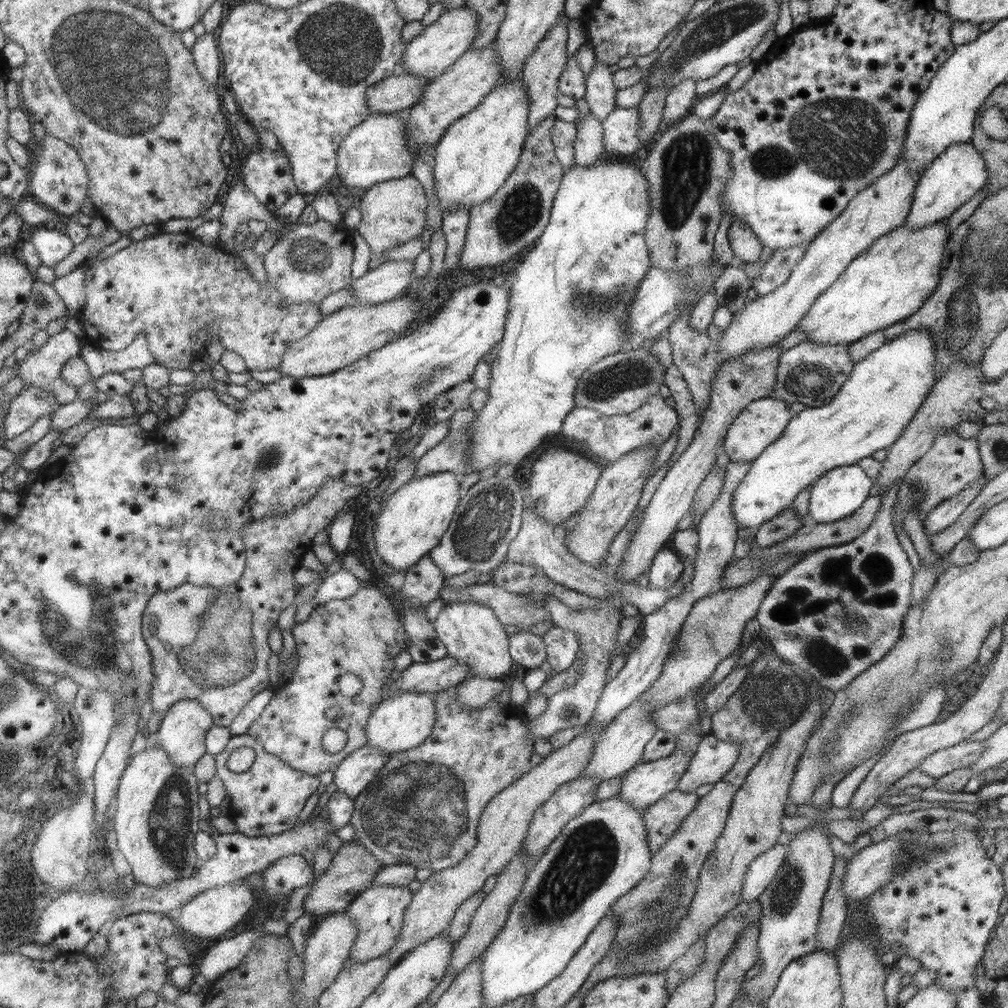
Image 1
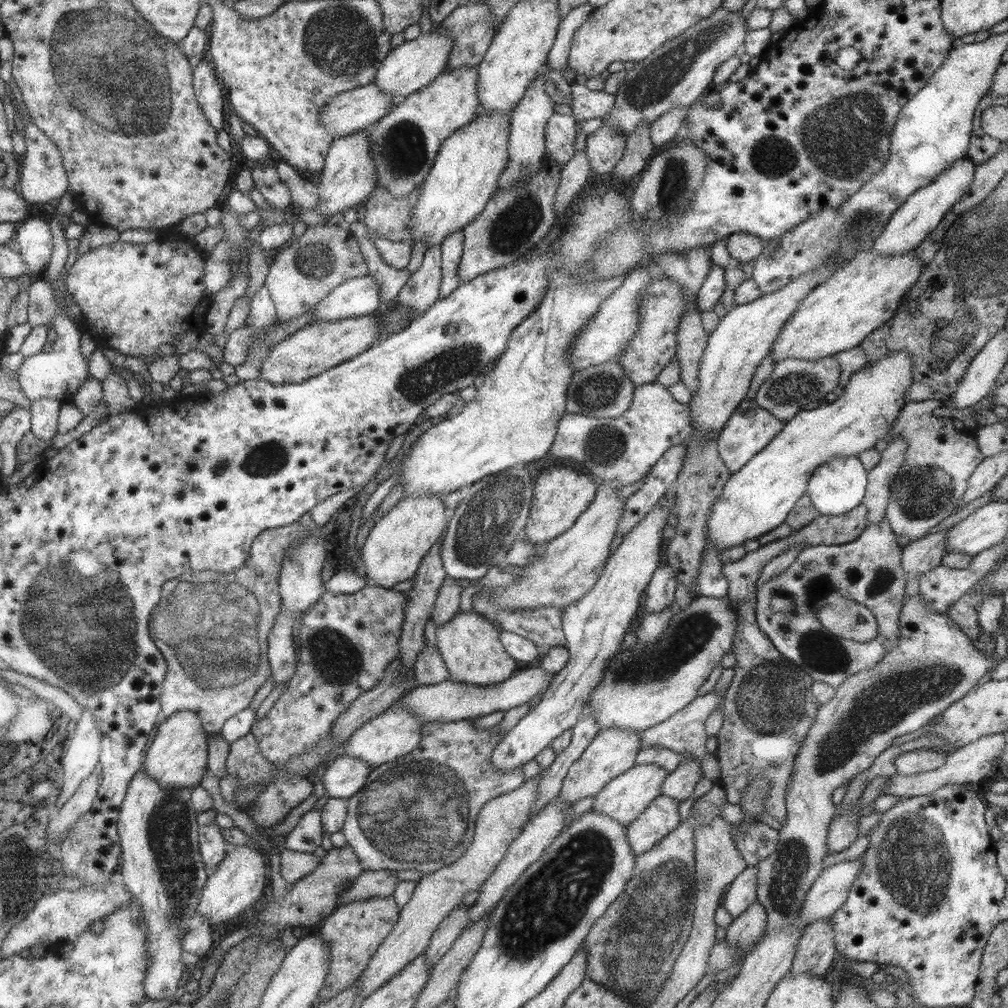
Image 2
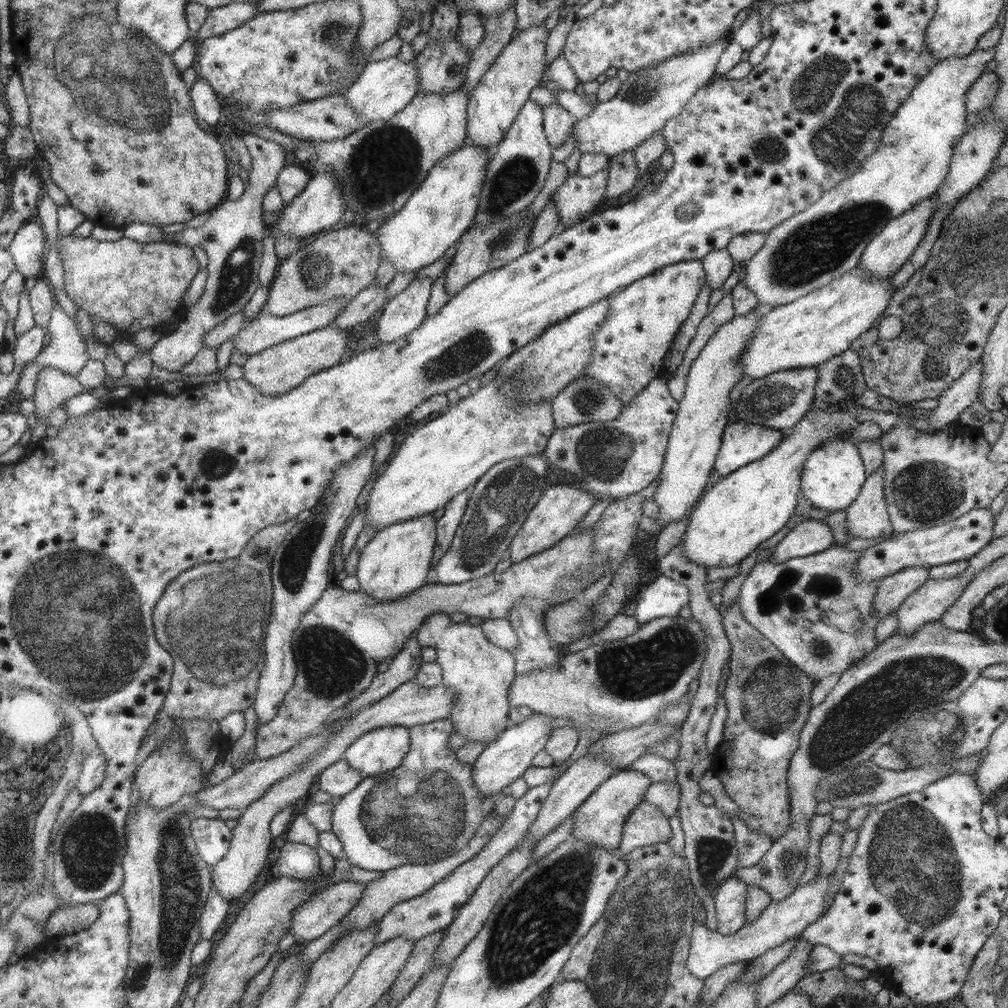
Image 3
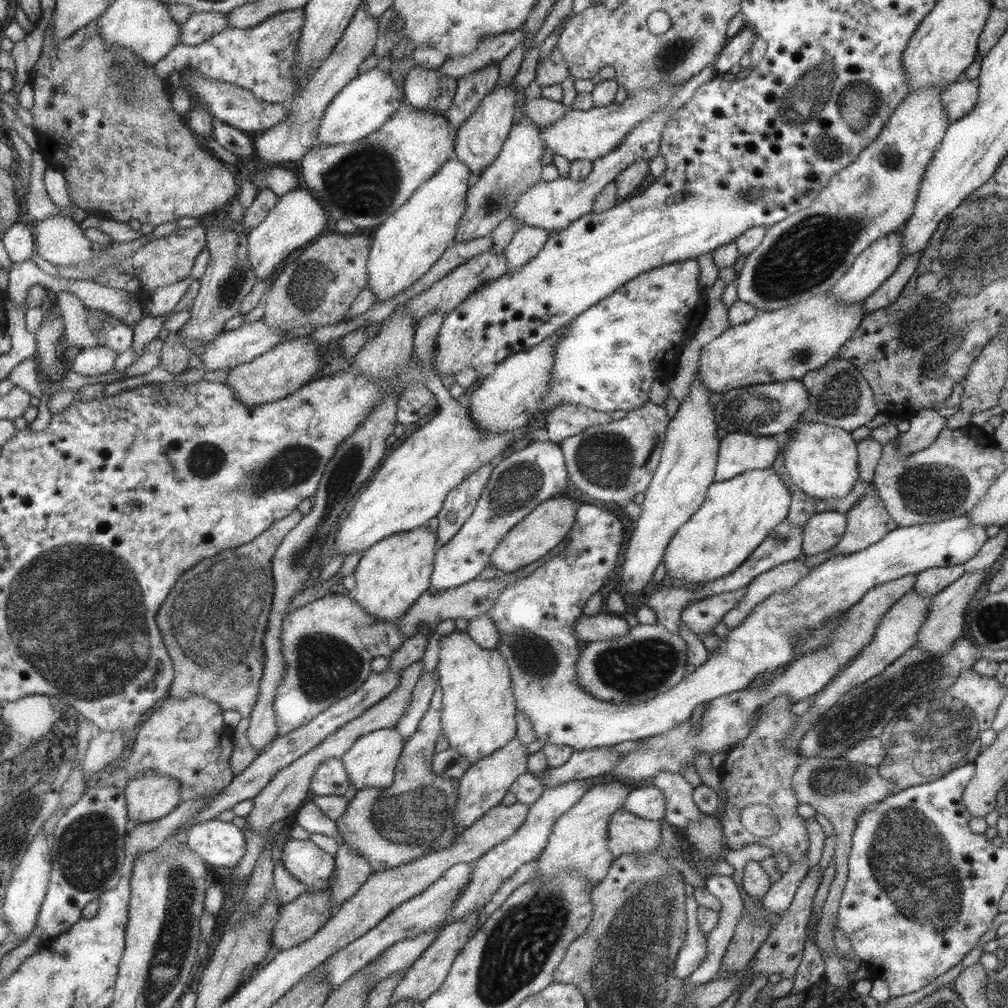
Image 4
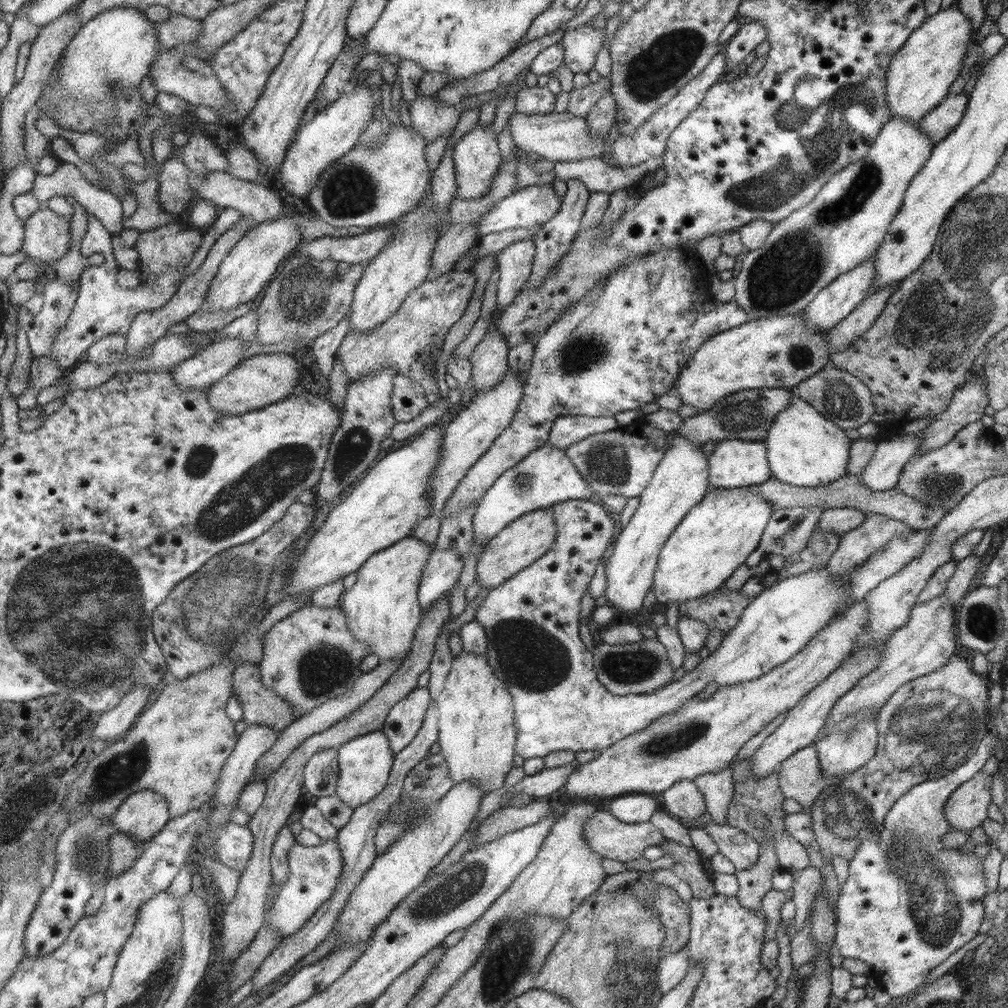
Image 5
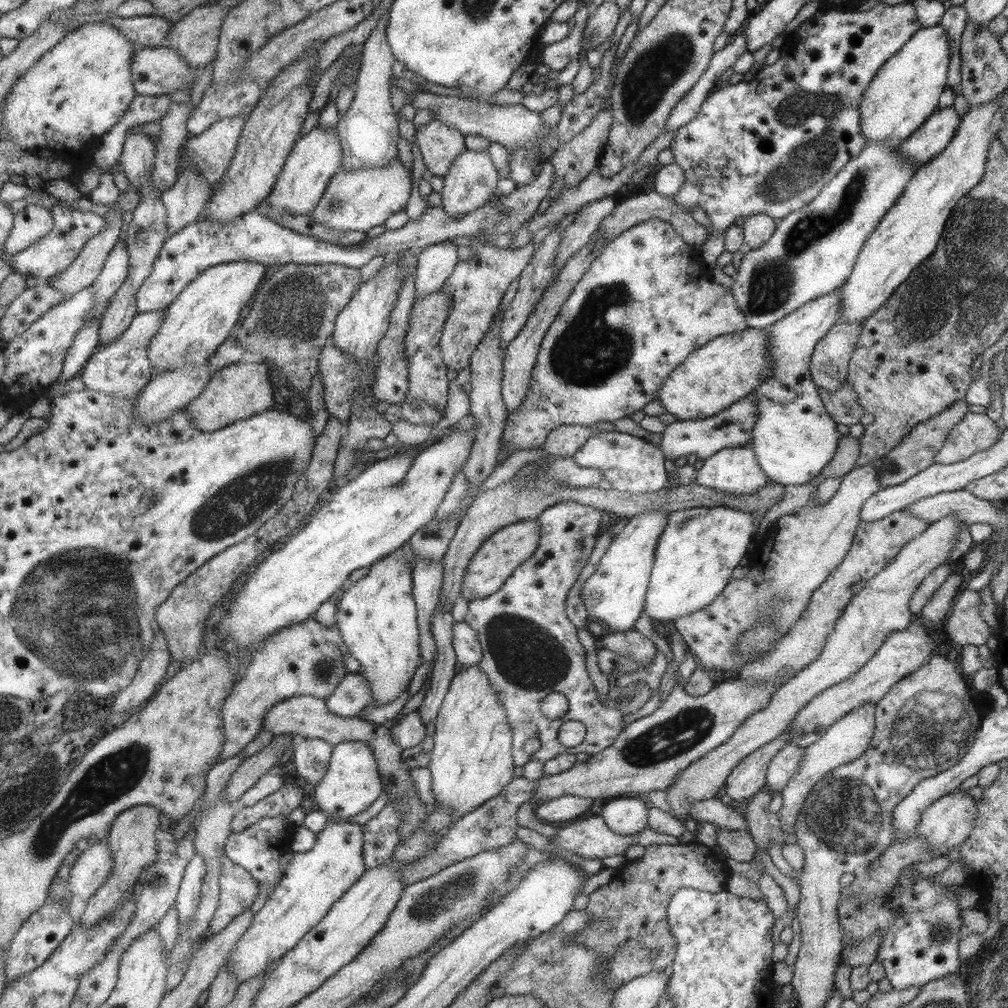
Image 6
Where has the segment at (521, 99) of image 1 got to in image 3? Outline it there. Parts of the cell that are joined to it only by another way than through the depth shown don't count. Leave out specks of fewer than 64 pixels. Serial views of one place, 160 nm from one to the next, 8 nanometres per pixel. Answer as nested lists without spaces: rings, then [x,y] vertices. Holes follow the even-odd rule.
[[[463,142],[461,148],[439,159],[416,187],[409,199],[400,210],[386,219],[379,227],[374,227],[376,243],[380,248],[381,259],[387,259],[393,263],[396,272],[419,270],[425,265],[439,260],[443,253],[472,225],[473,217],[477,211],[477,201],[485,180],[486,166],[493,155],[492,151],[481,146],[475,146],[471,142]]]

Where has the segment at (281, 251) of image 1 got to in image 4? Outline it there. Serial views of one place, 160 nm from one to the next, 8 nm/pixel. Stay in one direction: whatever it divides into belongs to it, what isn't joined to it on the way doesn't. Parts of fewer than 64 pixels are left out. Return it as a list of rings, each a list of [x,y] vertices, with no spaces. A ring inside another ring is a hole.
[[[353,233],[322,235],[315,238],[309,247],[301,251],[296,258],[281,264],[279,274],[273,278],[263,297],[264,313],[262,319],[270,327],[290,330],[303,324],[316,325],[335,324],[342,320],[355,300],[357,293],[368,284],[367,261],[370,244],[368,236]]]

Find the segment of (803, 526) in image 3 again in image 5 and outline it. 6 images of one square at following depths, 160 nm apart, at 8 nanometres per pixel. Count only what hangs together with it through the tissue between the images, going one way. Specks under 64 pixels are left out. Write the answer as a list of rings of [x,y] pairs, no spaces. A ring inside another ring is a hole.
[[[829,508],[822,510],[816,522],[816,528],[821,532],[834,532],[841,536],[848,530],[853,530],[864,521],[867,512],[854,508]]]

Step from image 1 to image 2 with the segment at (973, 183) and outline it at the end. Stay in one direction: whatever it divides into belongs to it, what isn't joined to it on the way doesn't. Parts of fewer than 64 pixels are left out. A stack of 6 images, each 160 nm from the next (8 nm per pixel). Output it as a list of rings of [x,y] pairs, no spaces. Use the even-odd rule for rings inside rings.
[[[967,156],[950,162],[933,180],[920,189],[914,190],[905,202],[889,216],[879,234],[874,237],[871,251],[882,255],[901,254],[916,246],[945,217],[951,206],[961,199],[972,181],[976,165]]]

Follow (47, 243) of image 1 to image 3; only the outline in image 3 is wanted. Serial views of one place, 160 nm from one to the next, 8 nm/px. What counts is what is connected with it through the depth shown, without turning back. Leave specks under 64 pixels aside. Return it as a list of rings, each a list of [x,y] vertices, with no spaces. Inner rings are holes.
[[[26,220],[19,230],[16,230],[13,240],[7,246],[15,263],[15,270],[24,278],[42,276],[43,248],[45,248],[45,234],[39,223]]]

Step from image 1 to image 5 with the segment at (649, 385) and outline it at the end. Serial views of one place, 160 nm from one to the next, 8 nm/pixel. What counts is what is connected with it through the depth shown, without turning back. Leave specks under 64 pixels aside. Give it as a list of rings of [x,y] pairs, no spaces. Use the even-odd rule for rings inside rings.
[[[560,416],[553,421],[548,432],[547,442],[564,450],[566,446],[588,437],[590,434],[615,430],[618,426],[612,416]]]

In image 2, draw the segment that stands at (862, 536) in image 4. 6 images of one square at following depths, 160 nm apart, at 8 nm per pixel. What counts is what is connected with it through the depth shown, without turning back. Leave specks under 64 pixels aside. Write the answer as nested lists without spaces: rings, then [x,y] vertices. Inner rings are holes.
[[[893,437],[881,452],[879,462],[868,470],[866,491],[861,504],[867,507],[866,526],[878,523],[886,514],[893,477],[903,464],[907,442],[901,437]]]

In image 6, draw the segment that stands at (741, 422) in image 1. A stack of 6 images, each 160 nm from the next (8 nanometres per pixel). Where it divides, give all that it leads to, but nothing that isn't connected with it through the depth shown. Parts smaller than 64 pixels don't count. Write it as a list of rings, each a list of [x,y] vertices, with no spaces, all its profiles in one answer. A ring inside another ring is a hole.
[[[749,444],[719,449],[703,460],[695,479],[698,485],[736,495],[752,493],[767,481]]]

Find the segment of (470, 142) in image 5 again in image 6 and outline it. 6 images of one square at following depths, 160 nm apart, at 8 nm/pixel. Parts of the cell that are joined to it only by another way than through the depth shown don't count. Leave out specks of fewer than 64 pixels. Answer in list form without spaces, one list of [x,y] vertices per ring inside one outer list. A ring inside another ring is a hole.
[[[465,150],[457,154],[445,174],[445,181],[440,193],[440,206],[450,217],[459,218],[468,212],[483,206],[495,193],[498,172],[487,151],[473,152]]]

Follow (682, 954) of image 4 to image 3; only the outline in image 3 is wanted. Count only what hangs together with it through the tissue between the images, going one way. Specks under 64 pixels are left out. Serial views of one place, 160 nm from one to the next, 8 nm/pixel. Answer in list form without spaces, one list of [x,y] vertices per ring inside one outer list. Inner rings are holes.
[[[829,876],[815,877],[805,884],[795,887],[789,895],[778,902],[769,903],[757,920],[745,922],[733,934],[722,935],[717,931],[707,929],[703,922],[692,922],[688,957],[686,958],[687,970],[701,981],[713,974],[715,970],[734,962],[749,964],[756,956],[766,950],[787,942],[790,938],[801,934],[809,924],[815,922],[826,910],[825,900],[829,892]]]

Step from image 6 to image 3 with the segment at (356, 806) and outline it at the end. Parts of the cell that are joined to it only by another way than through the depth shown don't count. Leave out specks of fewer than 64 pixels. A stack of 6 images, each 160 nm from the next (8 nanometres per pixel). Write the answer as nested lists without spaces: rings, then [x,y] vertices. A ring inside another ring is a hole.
[[[380,726],[350,742],[342,756],[362,776],[370,777],[396,769],[409,745],[410,734],[406,726]]]

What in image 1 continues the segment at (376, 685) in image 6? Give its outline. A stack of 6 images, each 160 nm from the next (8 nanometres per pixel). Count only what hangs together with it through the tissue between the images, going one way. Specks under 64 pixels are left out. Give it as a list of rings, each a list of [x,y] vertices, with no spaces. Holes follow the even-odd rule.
[[[436,472],[413,477],[389,495],[385,506],[373,521],[373,543],[381,562],[389,565],[395,572],[405,570],[437,546],[462,494],[459,483],[460,477],[452,472]]]

